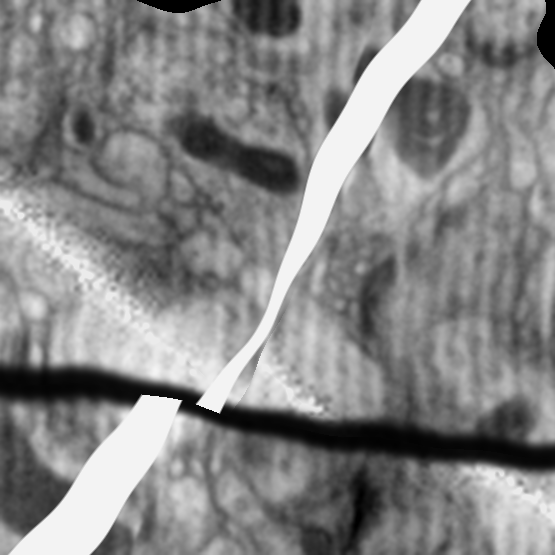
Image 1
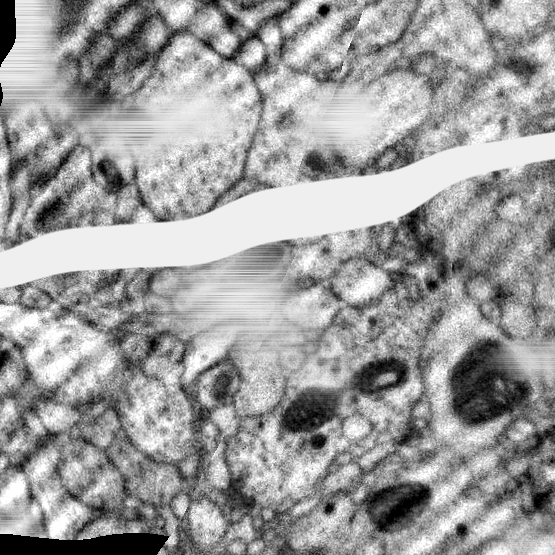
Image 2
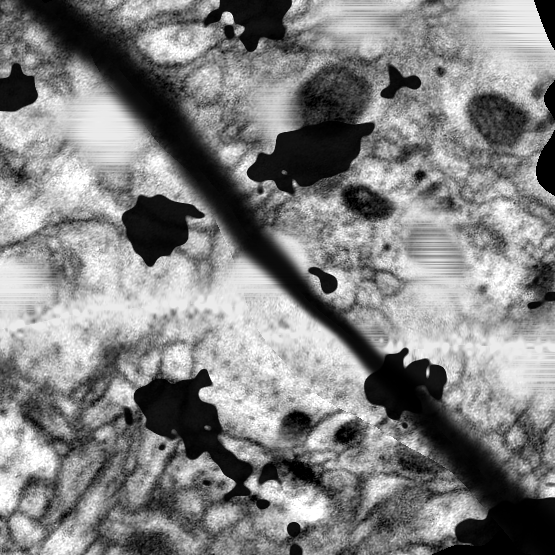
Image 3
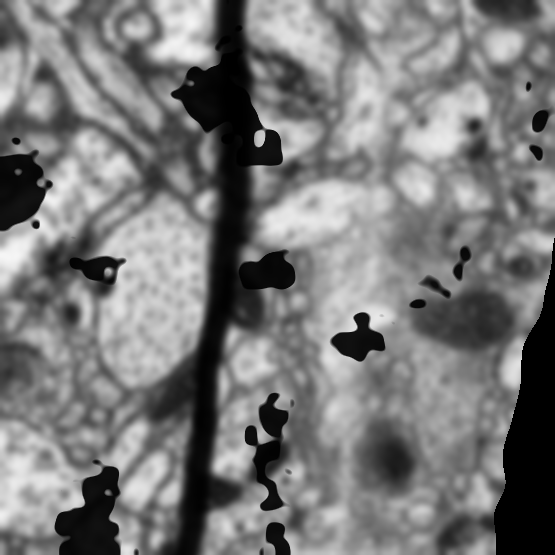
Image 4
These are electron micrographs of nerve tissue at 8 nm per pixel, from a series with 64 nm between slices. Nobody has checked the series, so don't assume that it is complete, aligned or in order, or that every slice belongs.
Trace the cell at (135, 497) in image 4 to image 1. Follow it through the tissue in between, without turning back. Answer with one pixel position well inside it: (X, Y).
(75, 169)

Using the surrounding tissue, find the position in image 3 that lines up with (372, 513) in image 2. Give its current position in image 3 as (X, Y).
(515, 140)

